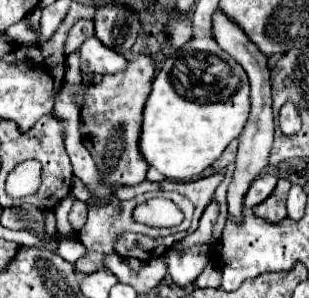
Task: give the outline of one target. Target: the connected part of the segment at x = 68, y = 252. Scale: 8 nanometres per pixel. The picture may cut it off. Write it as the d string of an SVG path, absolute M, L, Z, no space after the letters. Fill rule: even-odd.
M60 241L58 255L64 257L68 263L76 263L80 257L86 255L86 247L78 241Z

